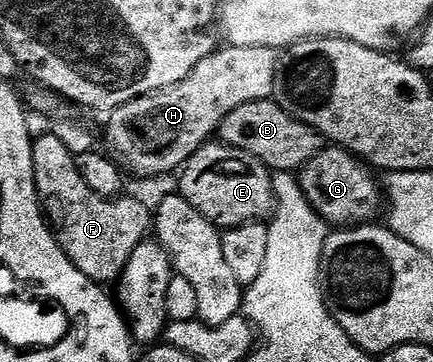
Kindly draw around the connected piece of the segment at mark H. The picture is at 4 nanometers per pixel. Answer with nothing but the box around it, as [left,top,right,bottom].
[107,44,281,178]

